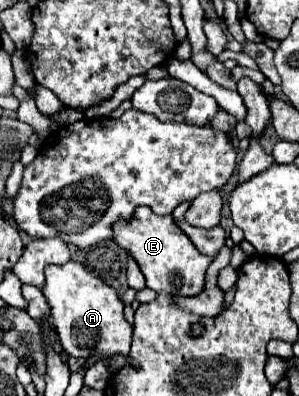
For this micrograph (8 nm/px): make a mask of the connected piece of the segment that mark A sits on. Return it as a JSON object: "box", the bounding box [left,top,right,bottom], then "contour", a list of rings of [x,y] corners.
{"box":[43,262,133,362],"contour":[[[67,262],[63,266],[47,266],[45,268],[45,288],[43,294],[51,306],[51,320],[53,326],[57,330],[59,342],[61,342],[61,350],[71,356],[71,358],[79,358],[79,360],[89,360],[89,358],[97,358],[107,362],[113,356],[127,356],[129,348],[131,348],[131,338],[133,338],[133,326],[125,320],[123,316],[123,302],[119,300],[117,292],[101,282],[101,278],[89,274],[79,262]]]}

